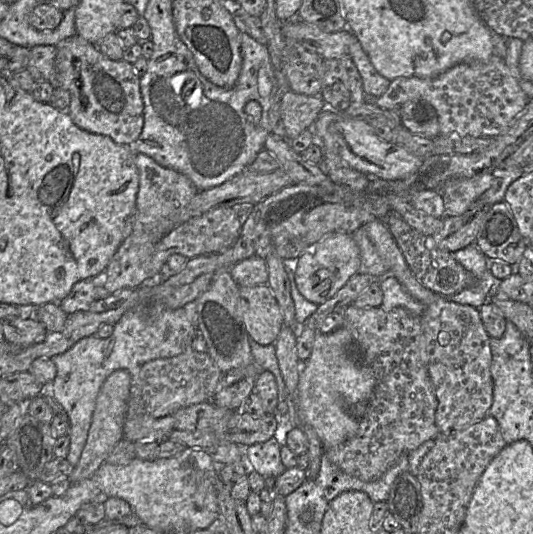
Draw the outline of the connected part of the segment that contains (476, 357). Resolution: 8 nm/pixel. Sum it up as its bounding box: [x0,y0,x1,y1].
[361,219,493,434]

